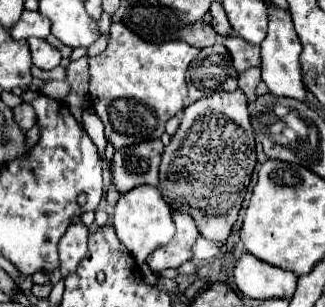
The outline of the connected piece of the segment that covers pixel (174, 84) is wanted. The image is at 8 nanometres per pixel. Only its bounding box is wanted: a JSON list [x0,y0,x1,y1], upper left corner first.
[89,22,199,150]

